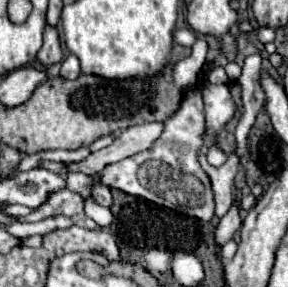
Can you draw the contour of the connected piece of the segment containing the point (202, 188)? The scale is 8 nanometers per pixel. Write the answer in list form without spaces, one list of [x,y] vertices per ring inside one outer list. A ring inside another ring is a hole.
[[[192,89],[184,95],[182,107],[164,123],[162,135],[154,145],[142,153],[126,157],[118,163],[106,165],[94,179],[94,185],[106,185],[110,189],[120,189],[128,195],[136,195],[150,203],[180,211],[188,217],[210,221],[214,215],[214,197],[208,175],[198,163],[198,151],[206,141],[206,119],[204,101],[200,89]]]

